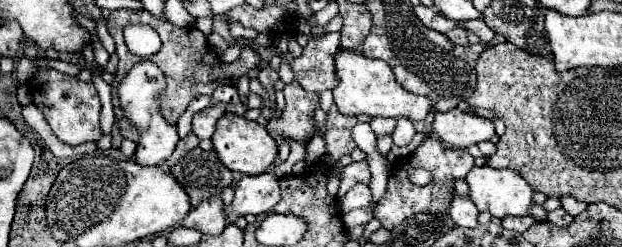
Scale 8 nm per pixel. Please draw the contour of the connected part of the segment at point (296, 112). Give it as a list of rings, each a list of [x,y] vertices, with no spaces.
[[[297,81],[285,85],[285,109],[281,111],[279,119],[271,119],[267,123],[267,131],[273,139],[289,137],[305,145],[313,137],[313,111],[319,107],[319,95],[303,91]]]

